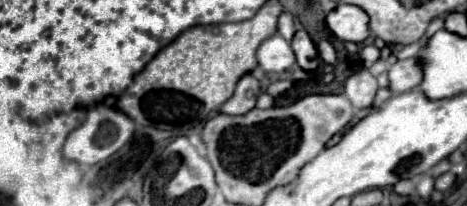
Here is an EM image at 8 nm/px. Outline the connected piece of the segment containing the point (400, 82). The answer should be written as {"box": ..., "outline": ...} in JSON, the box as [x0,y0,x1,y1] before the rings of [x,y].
{"box":[389,57,421,93],"outline":[[[417,57],[405,59],[405,61],[395,61],[389,69],[389,89],[393,93],[405,93],[409,89],[415,89],[421,85],[421,63]]]}

